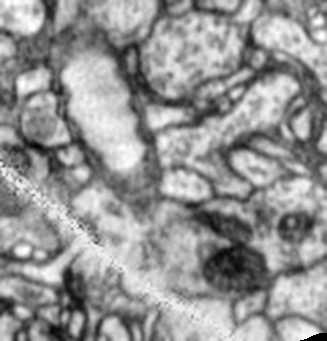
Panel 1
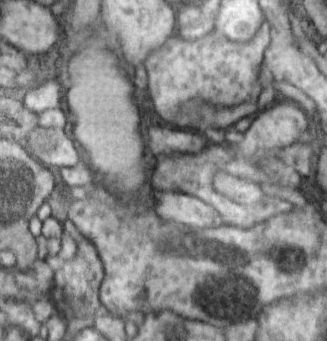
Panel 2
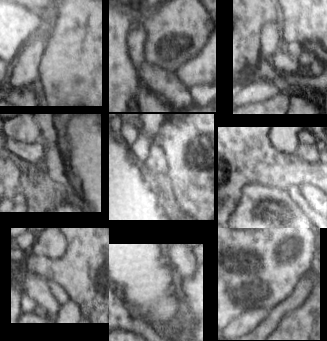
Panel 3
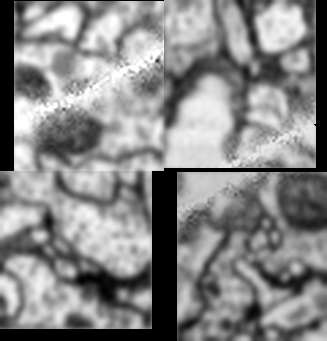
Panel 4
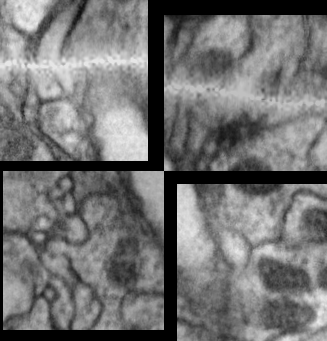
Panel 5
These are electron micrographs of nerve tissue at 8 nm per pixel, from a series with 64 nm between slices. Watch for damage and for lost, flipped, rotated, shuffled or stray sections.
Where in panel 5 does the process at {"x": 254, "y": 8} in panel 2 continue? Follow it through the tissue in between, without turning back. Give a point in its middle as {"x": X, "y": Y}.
{"x": 219, "y": 40}

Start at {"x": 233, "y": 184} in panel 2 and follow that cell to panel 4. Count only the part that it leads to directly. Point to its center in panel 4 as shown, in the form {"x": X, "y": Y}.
{"x": 63, "y": 23}

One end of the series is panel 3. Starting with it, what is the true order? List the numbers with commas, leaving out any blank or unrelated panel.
3, 5, 4, 1, 2

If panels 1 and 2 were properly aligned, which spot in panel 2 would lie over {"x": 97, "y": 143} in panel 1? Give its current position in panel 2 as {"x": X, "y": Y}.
{"x": 101, "y": 164}

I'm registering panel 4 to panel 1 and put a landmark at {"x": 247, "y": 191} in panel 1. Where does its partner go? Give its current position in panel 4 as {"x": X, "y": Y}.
{"x": 82, "y": 43}

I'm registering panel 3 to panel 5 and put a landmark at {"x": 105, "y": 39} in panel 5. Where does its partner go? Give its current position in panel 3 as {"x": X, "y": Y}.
{"x": 81, "y": 51}

